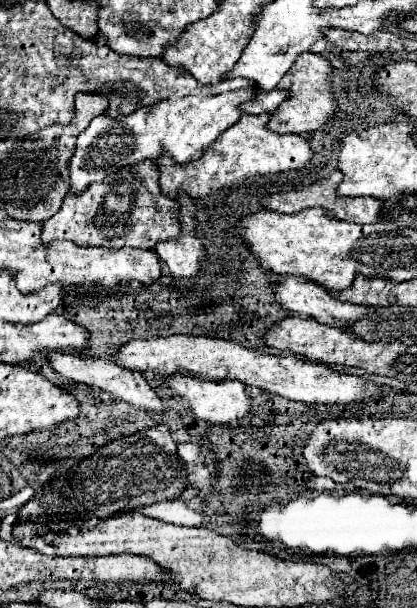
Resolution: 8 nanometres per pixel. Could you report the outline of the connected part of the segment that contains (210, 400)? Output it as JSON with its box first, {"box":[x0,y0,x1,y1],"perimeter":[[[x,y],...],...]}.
{"box":[165,371,249,423],"perimeter":[[[177,371],[165,379],[165,385],[177,395],[187,399],[193,419],[203,419],[209,423],[231,423],[235,419],[241,419],[249,411],[249,397],[245,393],[245,385],[239,381],[201,381],[193,377],[189,371]]]}

